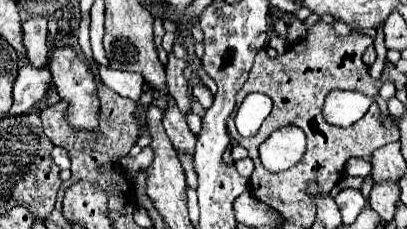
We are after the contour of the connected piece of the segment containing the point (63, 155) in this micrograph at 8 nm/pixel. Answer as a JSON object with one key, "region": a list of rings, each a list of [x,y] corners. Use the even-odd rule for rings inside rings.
{"region":[[[54,146],[51,157],[61,170],[70,168],[70,158],[64,148],[60,146]]]}

